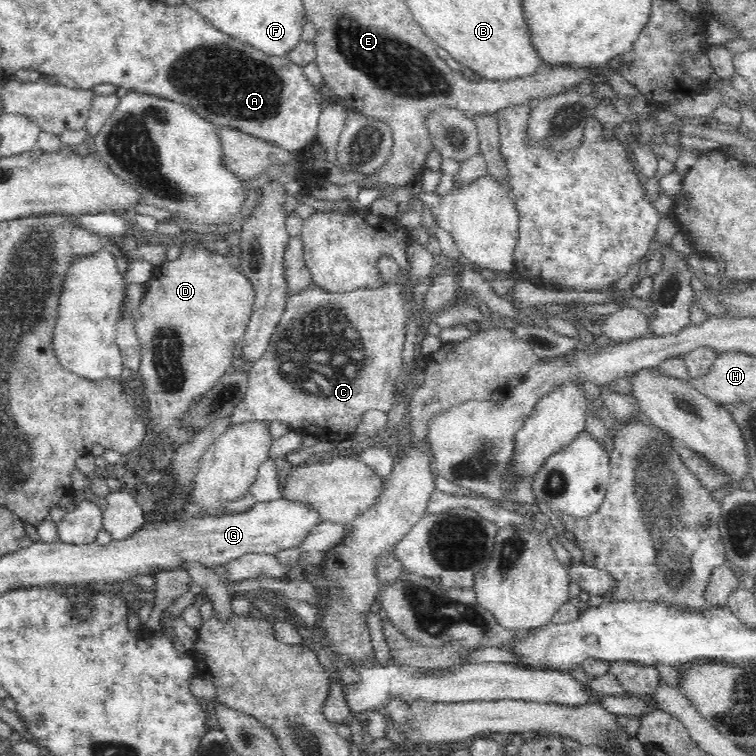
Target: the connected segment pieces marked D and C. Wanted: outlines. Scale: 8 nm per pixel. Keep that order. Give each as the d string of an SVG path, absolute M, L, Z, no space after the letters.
M190 244L181 246L177 259L156 265L148 284L142 304L134 314L135 333L141 347L141 366L136 373L136 381L130 387L148 399L148 410L156 423L156 430L166 435L175 447L196 436L182 420L198 397L210 392L218 380L231 371L231 366L238 363L243 336L254 312L255 292L252 282L242 274L232 258Z
M382 256L378 259L378 269L380 269L380 275L382 275L382 282L378 288L358 288L352 292L326 292L316 286L311 286L306 290L296 292L287 298L286 306L279 320L278 326L276 326L274 334L270 339L270 345L262 356L261 360L258 360L250 372L248 372L248 389L243 400L236 404L236 411L230 417L230 426L232 425L244 425L258 421L258 423L279 422L287 427L290 427L292 431L304 435L313 435L320 439L330 440L330 442L342 442L342 440L348 440L355 435L358 424L362 421L363 414L368 410L379 410L386 415L389 412L393 412L400 402L397 394L400 393L403 384L401 383L401 374L404 366L404 360L402 354L404 352L405 326L408 322L408 318L411 316L411 301L408 298L404 299L403 288L405 284L404 272L401 272L400 265L392 259L392 257Z

